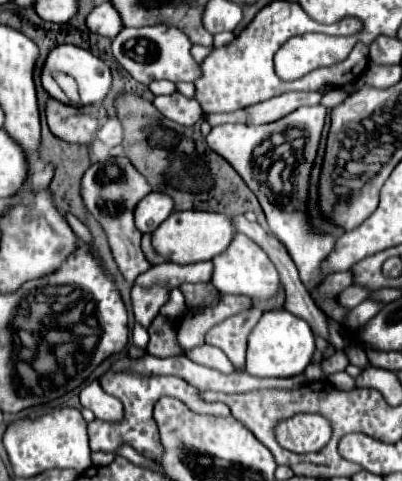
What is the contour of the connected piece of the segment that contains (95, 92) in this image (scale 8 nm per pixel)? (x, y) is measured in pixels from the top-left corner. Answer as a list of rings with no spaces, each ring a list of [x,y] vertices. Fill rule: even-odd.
[[[59,45],[55,47],[47,61],[45,61],[45,67],[43,67],[43,73],[41,73],[41,83],[45,87],[45,91],[61,101],[61,103],[67,103],[67,105],[75,105],[75,107],[83,107],[83,105],[93,105],[93,103],[103,103],[103,99],[107,97],[107,93],[111,91],[111,85],[113,85],[113,75],[111,75],[111,69],[105,61],[101,61],[99,57],[95,57],[91,51],[87,49],[81,49],[81,47],[75,47],[75,45]],[[55,71],[61,71],[61,73],[67,73],[71,75],[75,81],[77,81],[77,87],[79,87],[79,101],[71,101],[63,89],[57,85],[53,73]]]

